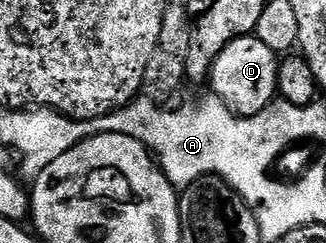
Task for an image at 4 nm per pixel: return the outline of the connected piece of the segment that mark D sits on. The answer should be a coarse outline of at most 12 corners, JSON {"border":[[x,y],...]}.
{"border":[[258,37],[233,38],[208,86],[238,117],[279,93],[279,55]]}

